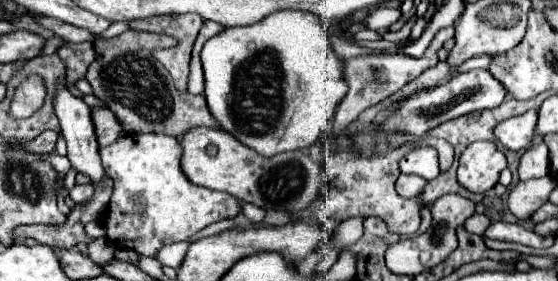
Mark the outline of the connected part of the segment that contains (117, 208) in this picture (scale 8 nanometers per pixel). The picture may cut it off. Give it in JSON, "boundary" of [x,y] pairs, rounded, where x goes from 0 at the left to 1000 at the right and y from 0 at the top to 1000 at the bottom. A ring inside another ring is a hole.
{"boundary":[[[276,470],[222,477],[204,512],[179,527],[186,605],[204,648],[204,683],[183,776],[194,854],[280,918],[290,875],[337,854],[373,797],[430,754],[430,719],[419,698],[344,655],[323,598],[323,548],[319,491]]]}

